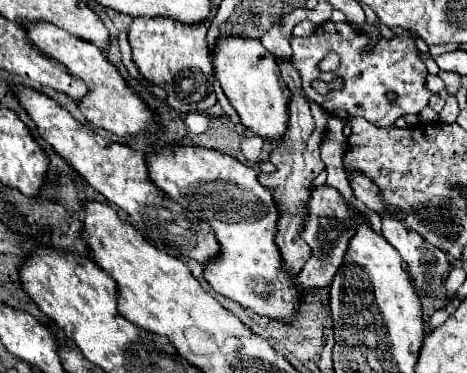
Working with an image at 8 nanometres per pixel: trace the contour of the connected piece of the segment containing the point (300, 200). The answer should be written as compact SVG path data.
M278 62L278 66L282 72L282 80L286 82L286 86L292 92L292 98L290 98L290 132L286 132L286 140L278 148L272 150L270 162L276 166L276 170L270 174L266 174L266 172L258 174L258 182L274 190L276 204L282 212L280 222L278 222L276 244L280 248L284 266L292 274L298 274L302 264L310 258L310 248L302 240L302 228L304 228L304 222L308 218L308 200L312 194L312 182L324 168L324 162L320 160L320 140L322 140L322 134L326 130L328 114L324 108L314 104L312 100L306 100L306 94L300 88L300 76L290 62Z

